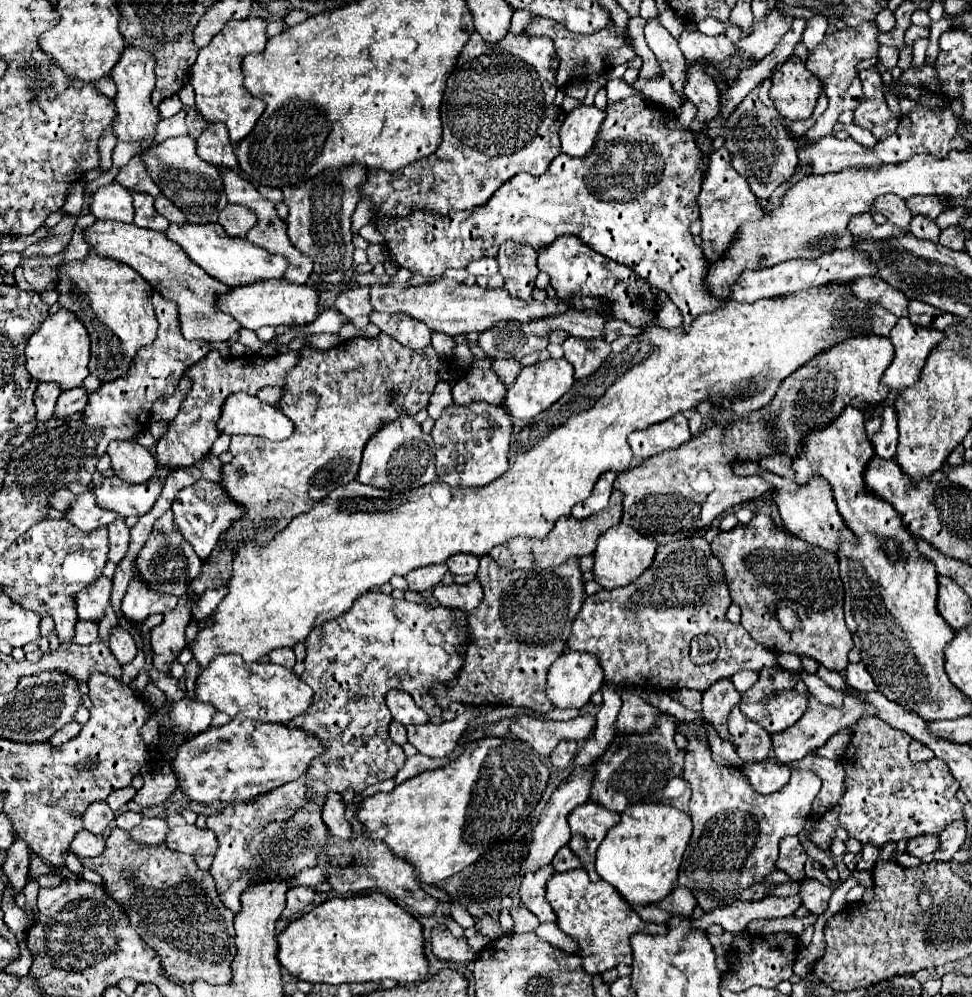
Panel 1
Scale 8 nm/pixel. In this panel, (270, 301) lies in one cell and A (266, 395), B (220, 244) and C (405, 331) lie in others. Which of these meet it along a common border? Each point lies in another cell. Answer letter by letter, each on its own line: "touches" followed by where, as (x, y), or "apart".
A: apart
B: touches (257, 281)
C: apart

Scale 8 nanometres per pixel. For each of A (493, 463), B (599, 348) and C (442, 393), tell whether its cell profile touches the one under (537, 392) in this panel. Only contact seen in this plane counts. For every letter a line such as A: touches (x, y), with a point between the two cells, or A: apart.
A: touches (506, 410)
B: touches (571, 365)
C: apart

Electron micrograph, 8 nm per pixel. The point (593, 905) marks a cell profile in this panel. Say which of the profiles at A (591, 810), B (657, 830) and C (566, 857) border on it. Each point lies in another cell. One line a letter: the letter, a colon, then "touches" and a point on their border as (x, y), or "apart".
A: touches (589, 876)
B: touches (615, 889)
C: touches (569, 870)

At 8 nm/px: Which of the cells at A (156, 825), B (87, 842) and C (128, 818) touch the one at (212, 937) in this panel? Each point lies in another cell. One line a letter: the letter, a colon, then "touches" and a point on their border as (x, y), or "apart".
A: touches (144, 843)
B: touches (96, 856)
C: touches (123, 829)

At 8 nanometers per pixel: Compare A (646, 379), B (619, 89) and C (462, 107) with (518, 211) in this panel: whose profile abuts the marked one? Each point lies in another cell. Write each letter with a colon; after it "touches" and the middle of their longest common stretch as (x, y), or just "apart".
A: touches (701, 314)
B: touches (627, 97)
C: touches (475, 206)

